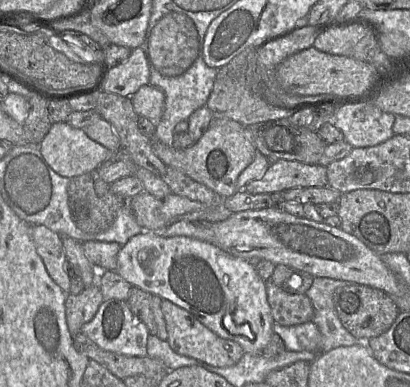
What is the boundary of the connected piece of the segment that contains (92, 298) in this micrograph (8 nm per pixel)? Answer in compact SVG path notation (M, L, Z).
M97 282L77 295L66 296L66 322L72 337L81 332L85 323L93 319L103 301Z

